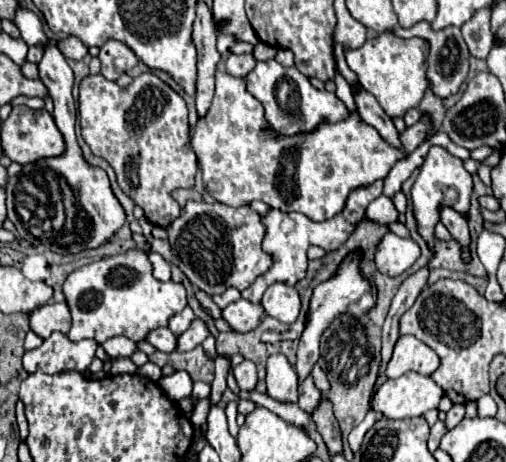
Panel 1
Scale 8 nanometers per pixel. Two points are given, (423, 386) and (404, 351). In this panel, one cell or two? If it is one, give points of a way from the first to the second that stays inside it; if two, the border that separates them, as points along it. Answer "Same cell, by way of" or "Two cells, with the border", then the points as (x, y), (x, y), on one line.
Two cells, with the border (387, 379), (398, 379), (398, 377), (401, 377), (408, 371), (416, 371), (420, 375), (431, 376)

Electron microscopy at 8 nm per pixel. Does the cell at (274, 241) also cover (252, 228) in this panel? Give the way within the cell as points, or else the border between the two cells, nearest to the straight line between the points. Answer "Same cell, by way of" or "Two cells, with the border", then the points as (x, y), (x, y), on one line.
Two cells, with the border (241, 292), (252, 285), (260, 275), (266, 273), (272, 266), (272, 258), (262, 249), (266, 228), (262, 225), (261, 215)

